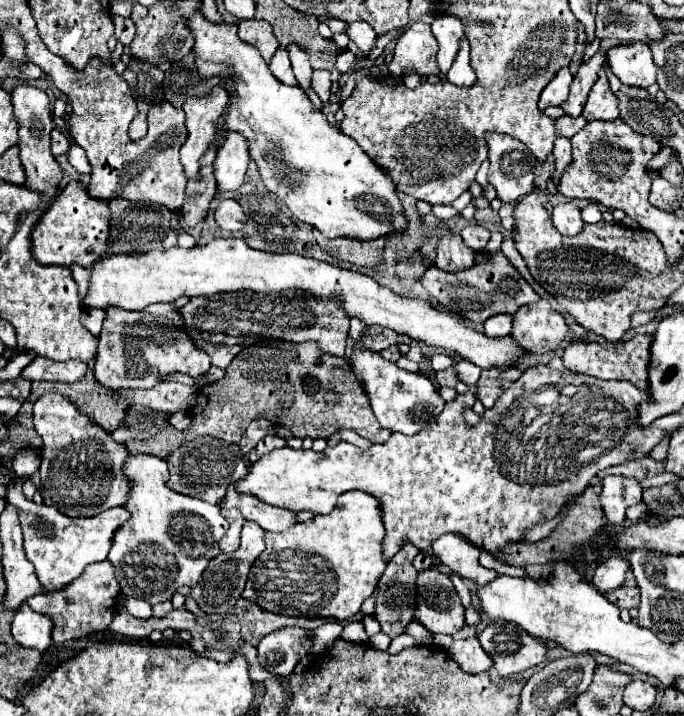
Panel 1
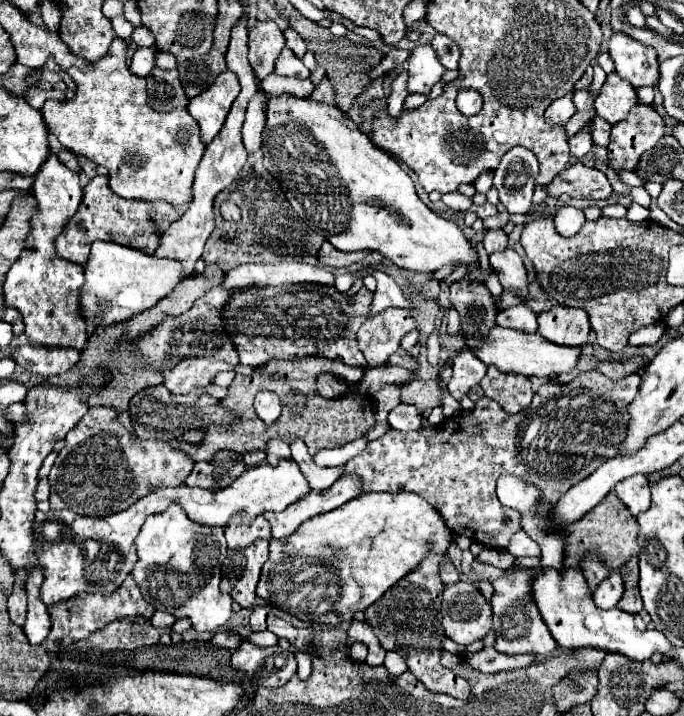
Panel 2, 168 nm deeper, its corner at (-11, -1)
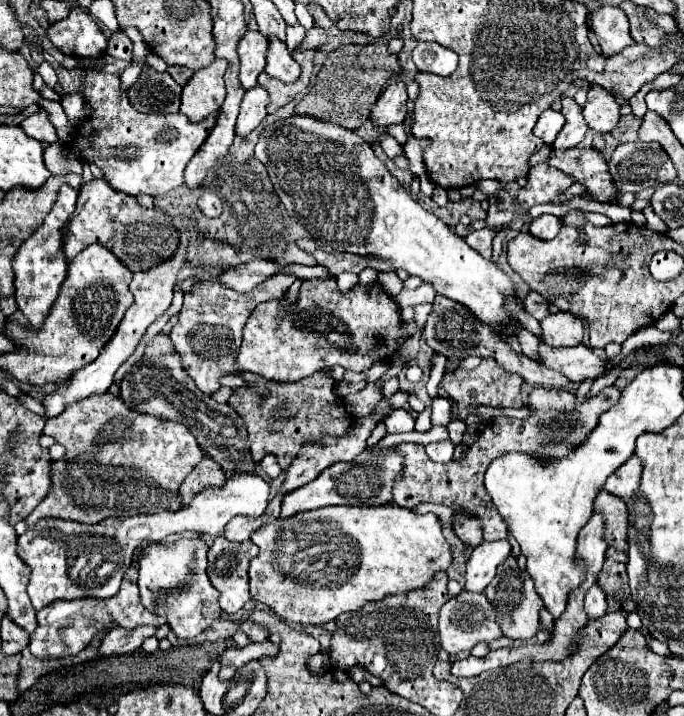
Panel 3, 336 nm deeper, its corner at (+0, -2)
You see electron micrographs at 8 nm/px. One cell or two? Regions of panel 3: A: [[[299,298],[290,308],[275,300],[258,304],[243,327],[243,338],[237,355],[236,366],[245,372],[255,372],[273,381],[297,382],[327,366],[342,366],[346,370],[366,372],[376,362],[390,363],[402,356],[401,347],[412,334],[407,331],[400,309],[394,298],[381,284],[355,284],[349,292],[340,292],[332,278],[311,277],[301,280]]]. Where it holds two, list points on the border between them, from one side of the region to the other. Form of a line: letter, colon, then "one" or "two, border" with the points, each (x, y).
A: one

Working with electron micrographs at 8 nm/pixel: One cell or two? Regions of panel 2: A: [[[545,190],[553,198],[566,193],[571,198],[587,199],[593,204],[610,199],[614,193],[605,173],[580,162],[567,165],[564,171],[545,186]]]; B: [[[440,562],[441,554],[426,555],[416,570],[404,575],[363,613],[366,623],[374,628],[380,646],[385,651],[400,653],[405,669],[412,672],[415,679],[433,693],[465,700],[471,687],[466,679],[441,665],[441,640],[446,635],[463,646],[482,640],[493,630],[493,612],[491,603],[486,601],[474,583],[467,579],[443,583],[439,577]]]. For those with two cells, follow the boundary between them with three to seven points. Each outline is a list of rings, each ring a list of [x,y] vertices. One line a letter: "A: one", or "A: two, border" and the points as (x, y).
A: one
B: two, border (445, 584), (441, 590), (439, 606), (440, 624), (445, 634)

